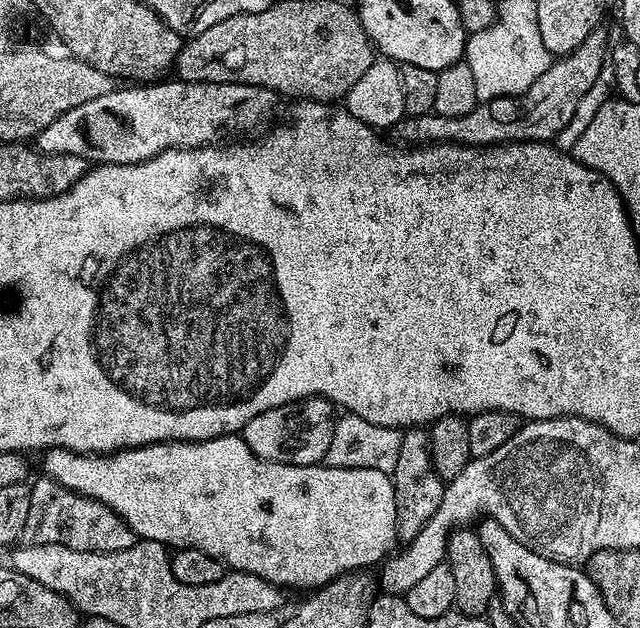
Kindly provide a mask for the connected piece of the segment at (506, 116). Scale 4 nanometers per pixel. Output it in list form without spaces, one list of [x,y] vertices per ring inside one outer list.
[[[598,28],[570,54],[562,54],[527,88],[525,94],[513,98],[496,98],[490,102],[478,102],[467,116],[448,118],[442,114],[424,114],[418,118],[408,116],[401,119],[395,133],[405,144],[440,144],[451,142],[459,146],[500,146],[507,142],[552,143],[575,116],[579,100],[587,96],[591,84],[599,80],[599,72],[607,64],[609,34],[605,28]]]

